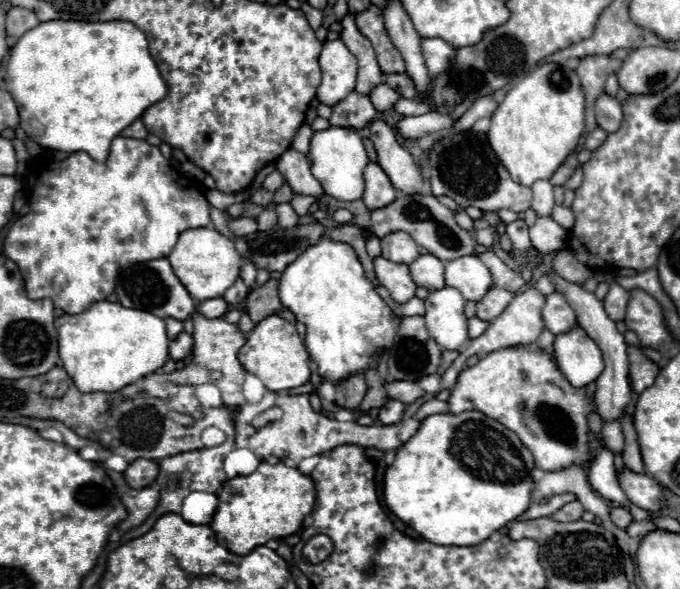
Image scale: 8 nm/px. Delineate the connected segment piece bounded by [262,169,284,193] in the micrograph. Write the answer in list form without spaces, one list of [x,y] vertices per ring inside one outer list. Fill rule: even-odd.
[[[274,169],[274,171],[272,171],[272,173],[270,173],[270,175],[266,177],[266,179],[264,179],[264,183],[262,183],[262,187],[274,193],[274,191],[276,191],[278,187],[282,187],[282,183],[284,183],[284,177],[282,177],[282,173]]]

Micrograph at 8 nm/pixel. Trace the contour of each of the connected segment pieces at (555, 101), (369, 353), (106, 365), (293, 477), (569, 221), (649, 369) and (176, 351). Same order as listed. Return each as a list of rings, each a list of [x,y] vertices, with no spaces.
[[[542,63],[514,85],[492,115],[488,141],[502,165],[520,185],[550,179],[578,145],[584,131],[584,91],[574,71],[556,63]]]
[[[322,237],[316,245],[308,247],[292,265],[288,265],[288,269],[284,269],[284,273],[282,273],[282,277],[280,277],[280,301],[282,301],[282,305],[284,305],[286,309],[290,309],[290,311],[296,315],[296,319],[298,319],[300,323],[306,325],[306,339],[304,339],[304,341],[306,341],[308,353],[310,353],[310,357],[316,361],[320,377],[322,377],[324,381],[330,381],[330,383],[338,383],[338,381],[344,381],[344,379],[356,375],[356,373],[366,373],[368,369],[376,369],[376,367],[380,365],[380,361],[382,361],[382,355],[392,347],[394,337],[396,337],[398,327],[400,327],[400,321],[402,321],[402,317],[396,315],[394,309],[376,293],[376,287],[374,287],[374,283],[364,275],[364,267],[362,267],[362,263],[358,261],[354,249],[352,249],[350,245],[346,245],[346,243],[334,243],[334,241],[330,241],[328,237]]]
[[[98,301],[80,315],[56,319],[60,359],[66,373],[84,393],[114,393],[154,373],[168,359],[168,337],[164,321],[142,309],[128,309],[120,303]]]
[[[262,461],[252,475],[234,477],[224,483],[224,489],[218,493],[218,509],[210,527],[216,531],[220,545],[236,555],[244,555],[270,539],[282,539],[296,533],[314,505],[316,487],[312,477],[286,467],[280,461],[274,465]]]
[[[556,205],[556,209],[554,209],[554,217],[552,217],[554,221],[558,221],[566,231],[570,231],[572,229],[572,225],[574,225],[574,213],[572,213],[572,209],[570,207],[562,207],[562,205]]]
[[[628,347],[628,359],[630,359],[630,383],[632,389],[640,395],[654,383],[658,375],[658,365],[650,361],[646,355],[642,355],[642,351],[636,347]]]
[[[180,333],[172,343],[170,343],[170,357],[174,359],[174,361],[180,361],[180,359],[184,359],[190,351],[192,351],[192,345],[194,345],[194,339],[192,339],[192,335],[188,335],[188,333]]]

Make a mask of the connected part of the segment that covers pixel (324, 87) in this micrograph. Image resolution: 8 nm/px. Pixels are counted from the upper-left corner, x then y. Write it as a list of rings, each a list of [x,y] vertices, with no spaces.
[[[340,39],[326,41],[320,53],[320,69],[322,83],[316,97],[320,103],[334,107],[356,87],[356,57]]]

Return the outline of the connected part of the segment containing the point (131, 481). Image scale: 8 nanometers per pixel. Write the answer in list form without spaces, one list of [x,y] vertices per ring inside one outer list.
[[[136,459],[128,465],[128,469],[124,471],[124,477],[126,477],[128,485],[132,485],[132,489],[144,489],[156,479],[158,471],[160,471],[160,467],[156,461]]]

